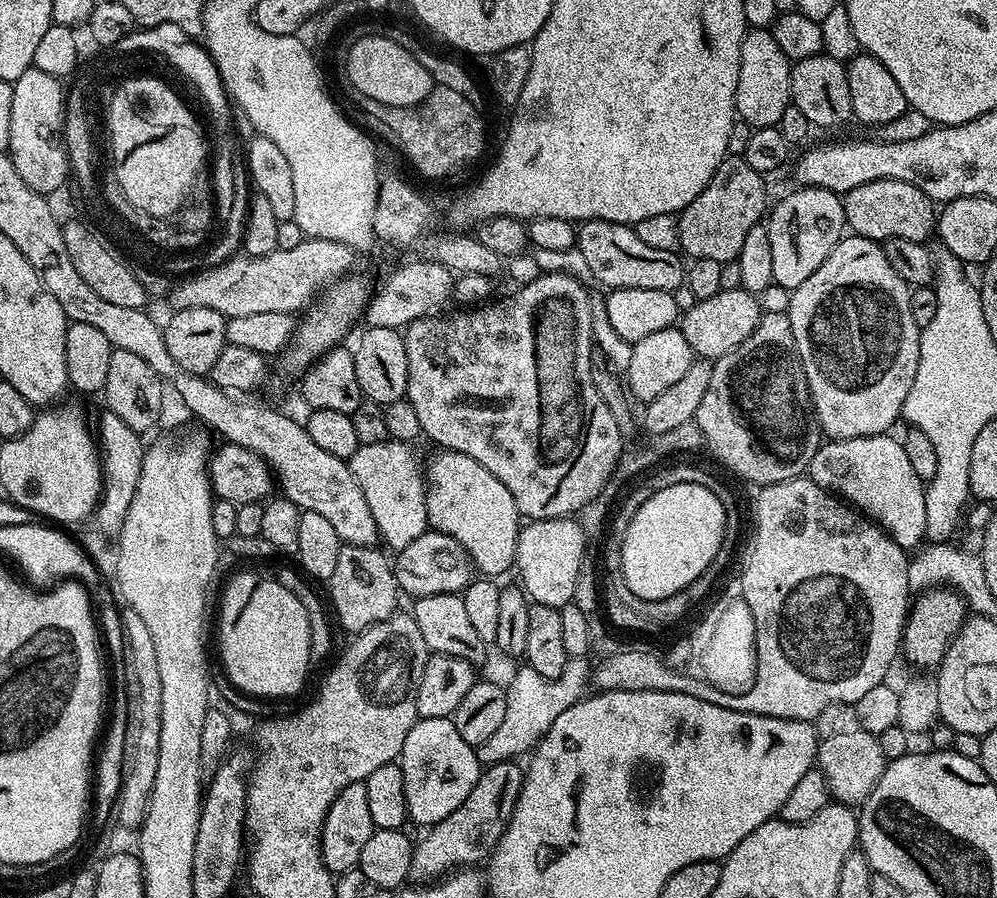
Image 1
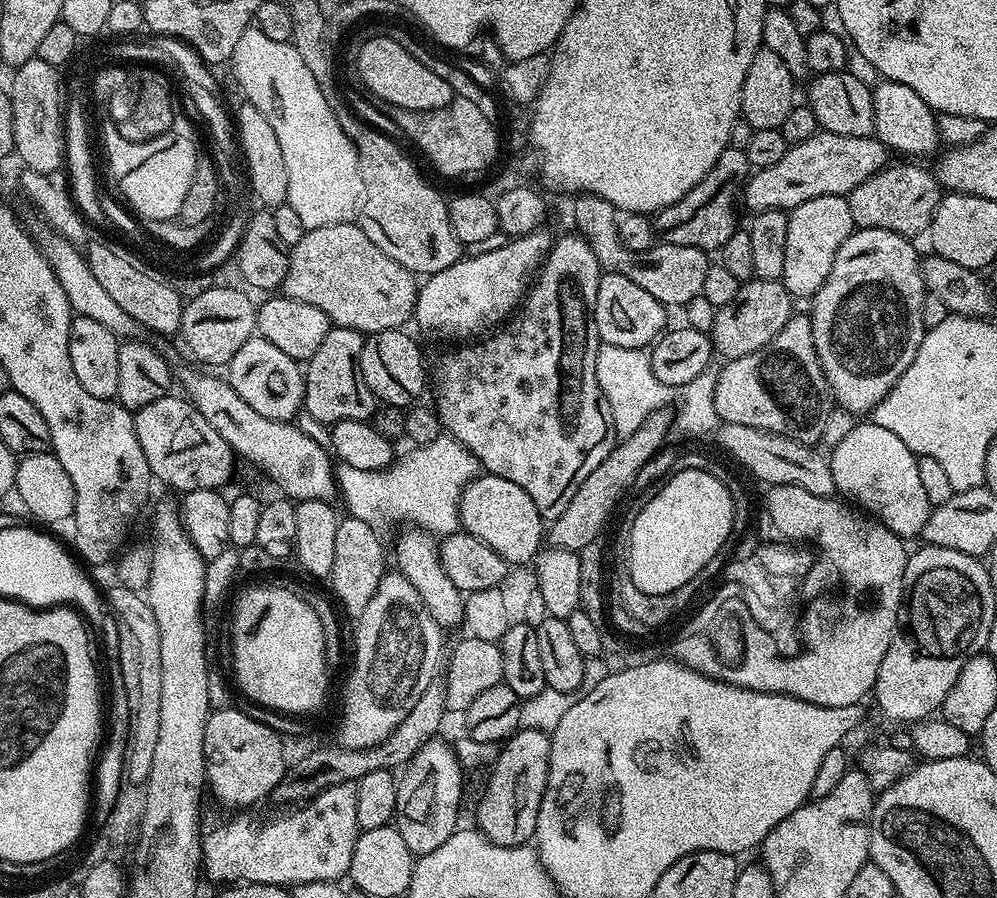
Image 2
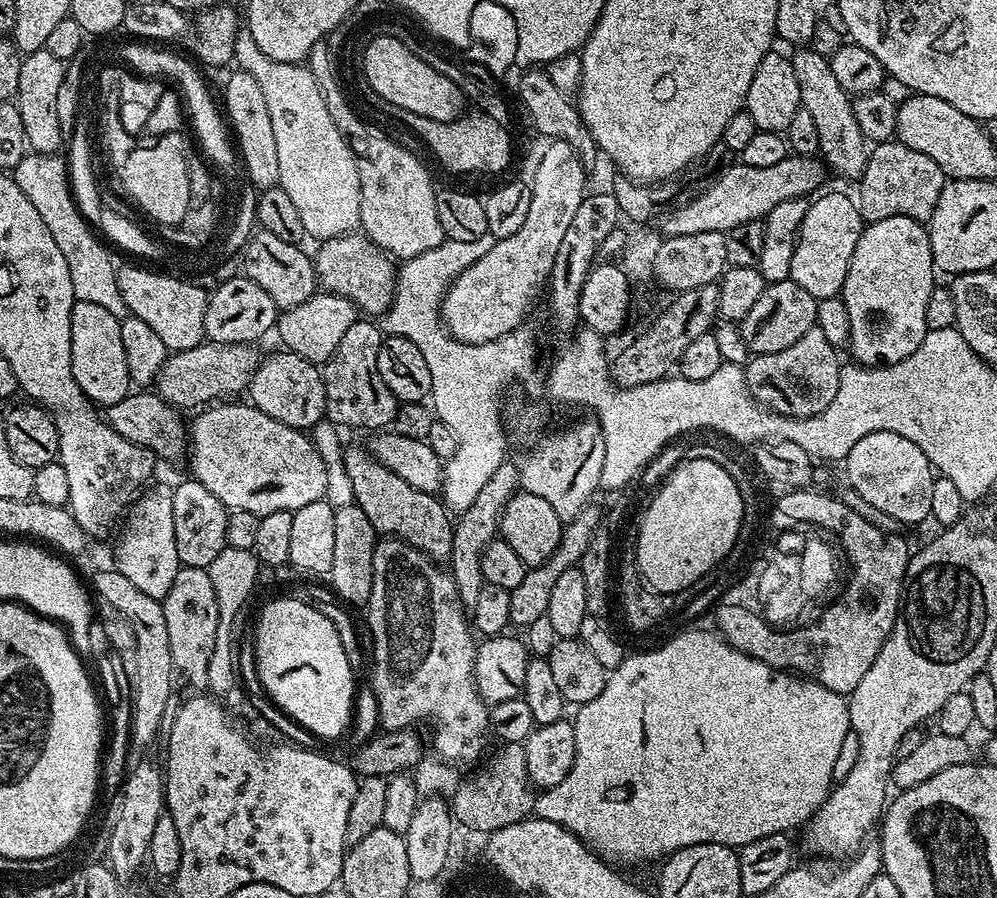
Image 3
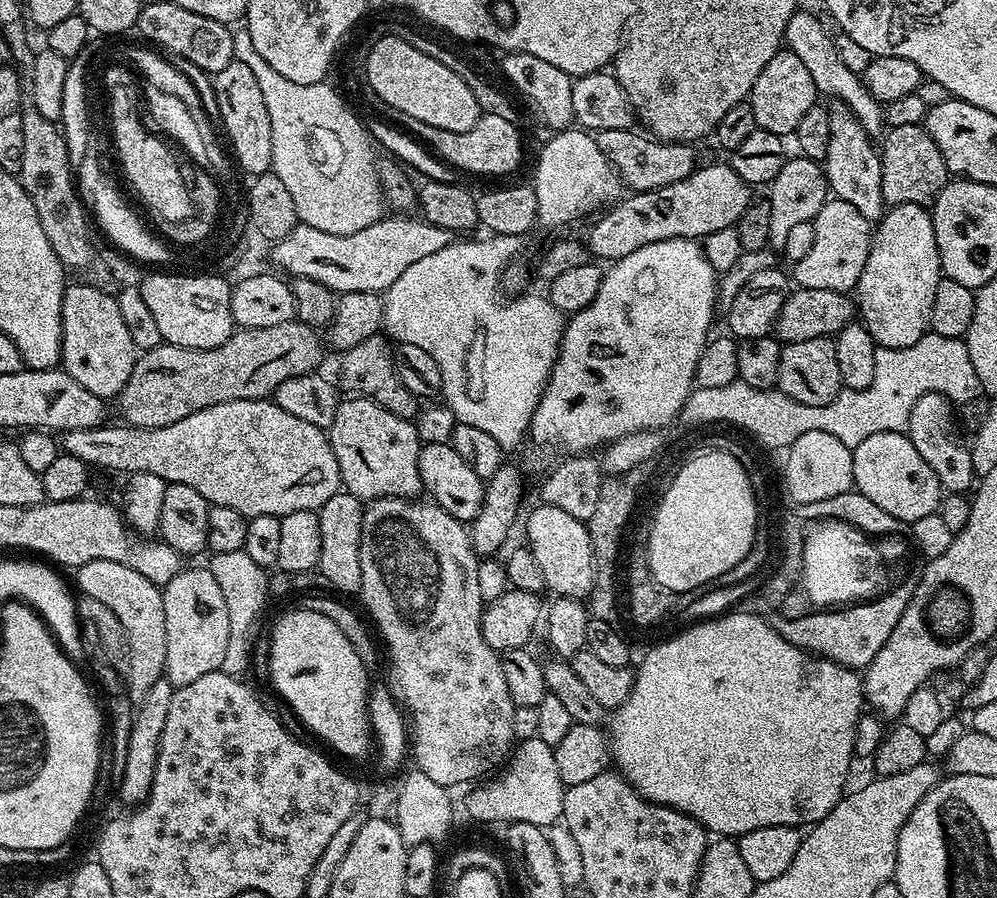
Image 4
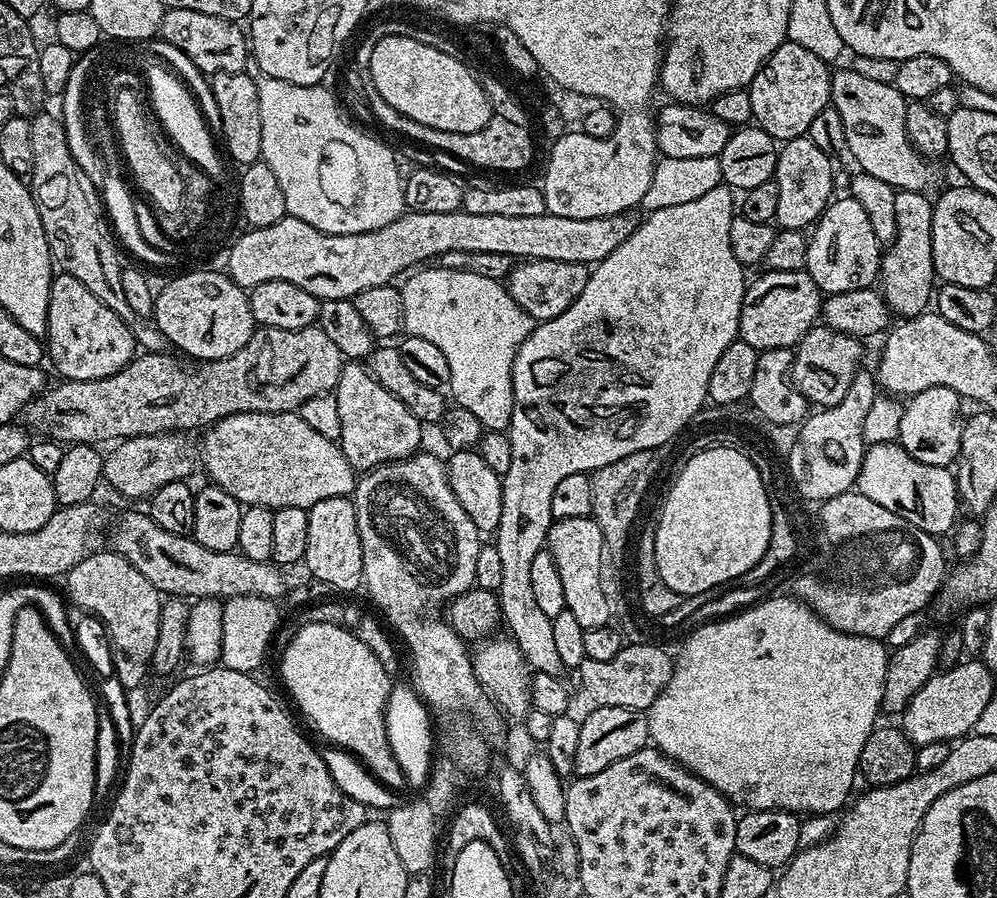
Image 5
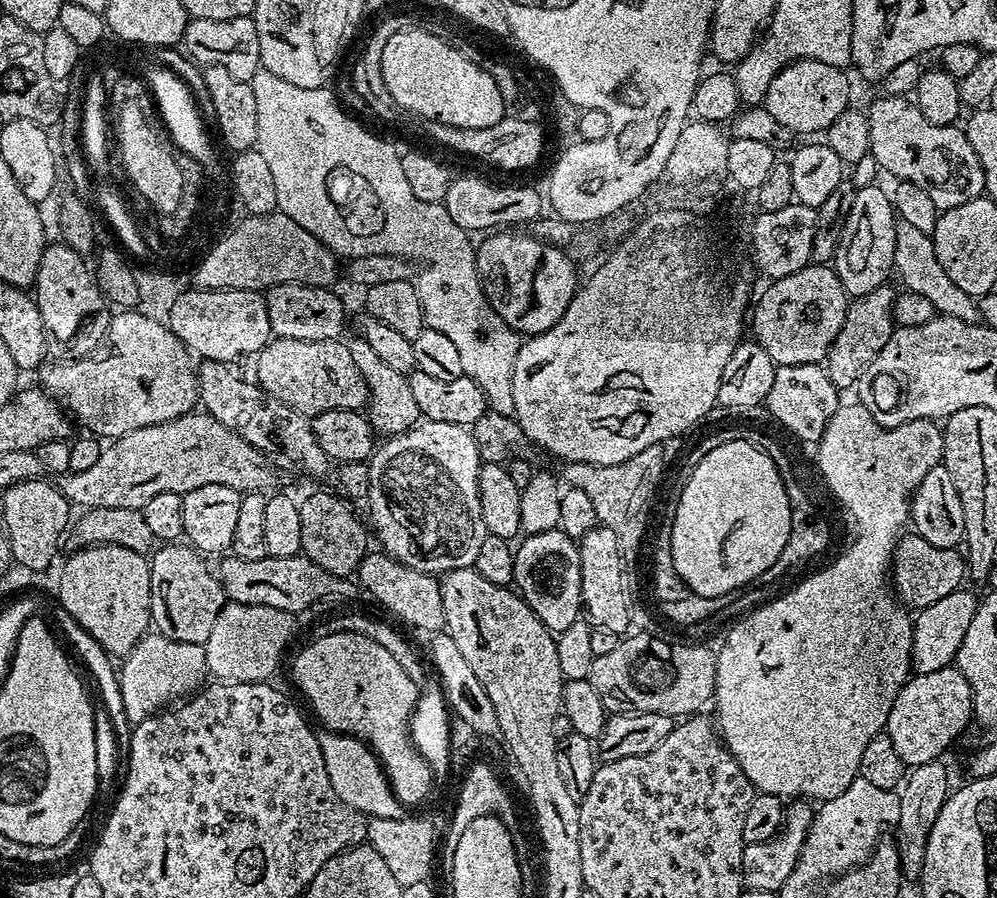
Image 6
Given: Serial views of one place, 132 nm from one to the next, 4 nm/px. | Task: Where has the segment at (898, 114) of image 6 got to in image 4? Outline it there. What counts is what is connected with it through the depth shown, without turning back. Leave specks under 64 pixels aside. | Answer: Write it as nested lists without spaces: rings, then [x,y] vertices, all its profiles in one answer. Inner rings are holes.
[[[797,10],[793,14],[790,22],[786,22],[784,44],[786,45],[787,51],[798,54],[799,60],[806,65],[806,70],[810,74],[810,78],[814,78],[814,86],[816,87],[817,93],[824,95],[825,92],[826,95],[833,96],[831,98],[833,101],[839,102],[844,107],[850,109],[852,115],[868,131],[869,136],[876,138],[885,131],[885,105],[873,98],[870,90],[864,88],[863,79],[857,73],[852,72],[850,66],[844,65],[842,58],[838,58],[833,33],[830,34],[824,29],[823,22],[814,13]]]

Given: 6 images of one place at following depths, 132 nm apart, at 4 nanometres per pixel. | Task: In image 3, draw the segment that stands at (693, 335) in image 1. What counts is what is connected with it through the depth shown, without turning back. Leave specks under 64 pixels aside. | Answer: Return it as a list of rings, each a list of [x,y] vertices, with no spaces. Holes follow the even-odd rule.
[[[783,280],[777,284],[768,284],[762,298],[754,302],[750,314],[746,314],[744,320],[739,321],[738,327],[749,353],[761,356],[762,354],[778,354],[778,350],[786,350],[786,346],[794,346],[806,330],[817,327],[816,318],[817,301],[802,286],[798,286],[791,280]]]

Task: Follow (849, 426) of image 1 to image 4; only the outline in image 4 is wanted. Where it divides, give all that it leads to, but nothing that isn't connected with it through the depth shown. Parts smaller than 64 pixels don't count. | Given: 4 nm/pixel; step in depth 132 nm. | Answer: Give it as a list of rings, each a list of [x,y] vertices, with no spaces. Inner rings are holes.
[[[922,204],[891,205],[875,225],[870,254],[866,258],[866,266],[862,266],[862,278],[858,278],[854,289],[854,304],[859,319],[872,335],[873,344],[882,348],[909,348],[921,340],[930,328],[934,290],[938,290],[940,279],[940,255],[934,238],[931,211]]]

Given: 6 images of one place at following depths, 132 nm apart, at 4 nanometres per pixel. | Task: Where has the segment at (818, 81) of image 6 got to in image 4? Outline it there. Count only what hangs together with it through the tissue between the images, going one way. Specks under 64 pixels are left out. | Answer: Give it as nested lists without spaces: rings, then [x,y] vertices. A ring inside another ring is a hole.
[[[781,50],[766,62],[762,74],[752,87],[750,102],[754,106],[754,118],[756,127],[766,130],[770,134],[781,138],[788,138],[795,133],[798,122],[818,103],[818,93],[814,86],[814,78],[806,70],[806,65],[799,60],[798,54],[787,50]]]

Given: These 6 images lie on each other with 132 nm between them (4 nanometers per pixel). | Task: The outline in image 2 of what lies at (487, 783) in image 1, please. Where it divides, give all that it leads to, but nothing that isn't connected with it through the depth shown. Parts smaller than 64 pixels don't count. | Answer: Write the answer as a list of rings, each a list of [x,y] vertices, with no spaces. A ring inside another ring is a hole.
[[[523,728],[513,732],[503,741],[500,753],[491,761],[492,774],[488,778],[488,785],[484,788],[484,797],[476,808],[475,827],[488,837],[490,842],[498,846],[518,846],[528,844],[536,835],[538,826],[538,810],[542,806],[542,794],[546,794],[548,785],[548,771],[550,770],[551,735],[541,728]]]

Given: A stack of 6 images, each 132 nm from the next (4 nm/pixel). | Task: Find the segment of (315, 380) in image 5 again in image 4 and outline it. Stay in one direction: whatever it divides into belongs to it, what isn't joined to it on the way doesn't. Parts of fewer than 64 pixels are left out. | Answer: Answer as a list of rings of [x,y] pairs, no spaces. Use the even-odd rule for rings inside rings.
[[[294,319],[278,322],[278,326],[233,331],[232,336],[217,348],[183,348],[161,342],[156,348],[141,351],[118,397],[123,423],[133,428],[170,426],[182,418],[190,418],[190,414],[198,414],[198,410],[206,410],[206,406],[218,406],[218,402],[269,399],[287,379],[315,373],[320,368],[320,340],[316,336],[319,336],[317,329]]]

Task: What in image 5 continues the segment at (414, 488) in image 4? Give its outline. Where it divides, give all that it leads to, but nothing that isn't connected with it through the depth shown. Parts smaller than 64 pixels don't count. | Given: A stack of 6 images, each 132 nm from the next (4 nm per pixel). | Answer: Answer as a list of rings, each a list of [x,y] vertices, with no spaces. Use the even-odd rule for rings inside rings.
[[[345,363],[334,389],[334,399],[341,422],[338,443],[346,462],[350,462],[357,473],[371,472],[380,464],[414,456],[421,447],[420,420],[414,418],[382,382],[375,380],[363,363]]]

